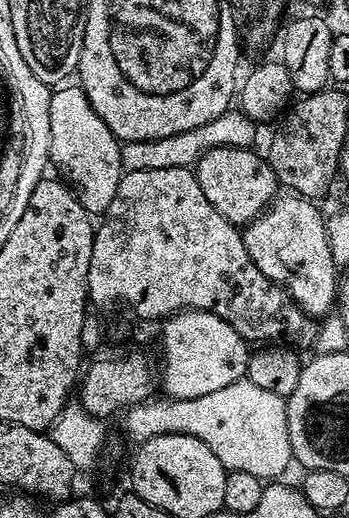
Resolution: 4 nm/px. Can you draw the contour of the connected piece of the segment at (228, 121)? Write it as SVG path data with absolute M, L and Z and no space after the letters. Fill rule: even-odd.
M229 111L218 115L210 123L202 127L194 127L190 131L182 131L178 135L170 135L166 139L153 141L126 141L120 150L120 159L123 168L127 171L150 171L158 167L182 167L183 169L195 166L201 155L211 149L225 145L231 149L246 149L256 137L257 126L245 117L243 112Z

